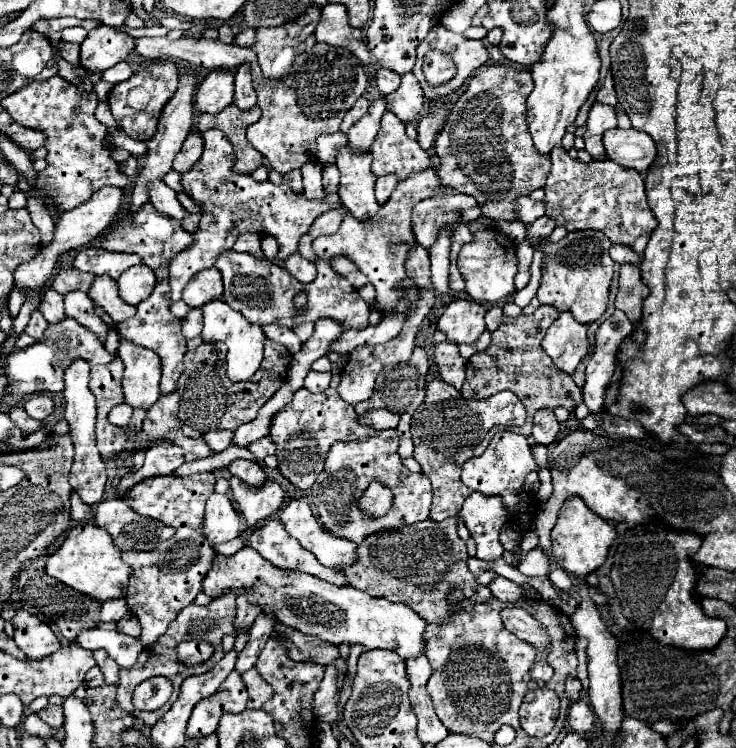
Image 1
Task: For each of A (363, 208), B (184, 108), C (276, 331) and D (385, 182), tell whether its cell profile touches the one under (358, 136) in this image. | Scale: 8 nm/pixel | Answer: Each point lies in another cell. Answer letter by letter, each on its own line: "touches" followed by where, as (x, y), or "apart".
A: touches (355, 149)
B: apart
C: apart
D: apart

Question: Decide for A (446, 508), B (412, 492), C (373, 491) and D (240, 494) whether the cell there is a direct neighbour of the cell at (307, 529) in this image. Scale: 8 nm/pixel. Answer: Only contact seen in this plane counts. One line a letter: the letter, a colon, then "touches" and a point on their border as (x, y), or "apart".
A: apart
B: touches (324, 528)
C: apart
D: touches (280, 508)

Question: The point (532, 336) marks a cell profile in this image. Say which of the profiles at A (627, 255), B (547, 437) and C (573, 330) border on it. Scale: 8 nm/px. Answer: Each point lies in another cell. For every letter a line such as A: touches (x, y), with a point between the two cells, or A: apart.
A: apart
B: touches (533, 417)
C: touches (547, 353)

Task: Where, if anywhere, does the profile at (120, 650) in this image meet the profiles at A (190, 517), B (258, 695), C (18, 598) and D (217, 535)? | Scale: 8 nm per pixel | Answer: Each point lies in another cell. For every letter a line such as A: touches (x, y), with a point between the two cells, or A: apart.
A: touches (141, 643)
B: apart
C: touches (83, 630)
D: apart

